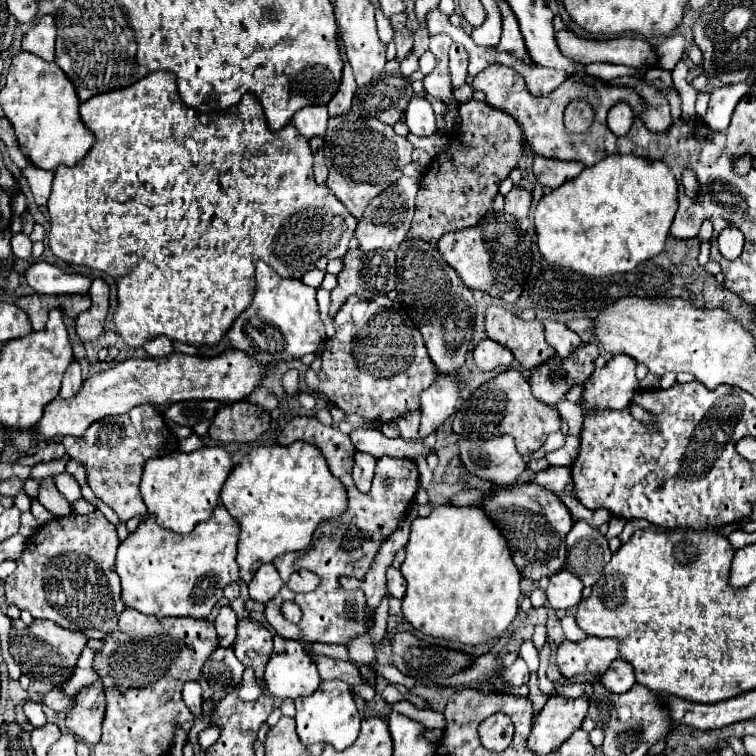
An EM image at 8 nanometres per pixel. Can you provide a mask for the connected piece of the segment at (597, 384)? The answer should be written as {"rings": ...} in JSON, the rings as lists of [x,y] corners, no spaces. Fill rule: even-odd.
{"rings":[[[613,356],[601,370],[595,370],[583,384],[581,408],[585,414],[593,410],[617,408],[623,410],[631,404],[633,394],[639,390],[635,378],[635,360],[631,356]]]}

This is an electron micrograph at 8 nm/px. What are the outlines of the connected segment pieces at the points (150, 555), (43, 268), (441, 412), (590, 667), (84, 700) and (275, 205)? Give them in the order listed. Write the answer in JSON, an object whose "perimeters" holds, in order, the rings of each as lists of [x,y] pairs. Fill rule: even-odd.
{"perimeters":[[[[217,506],[217,508],[213,510],[213,514],[211,514],[209,522],[201,522],[201,524],[197,524],[197,526],[193,528],[193,532],[191,532],[191,534],[187,534],[187,536],[179,536],[179,534],[171,532],[171,530],[159,528],[159,526],[157,526],[157,522],[155,522],[155,518],[147,516],[147,518],[137,526],[137,530],[135,530],[135,532],[131,532],[131,534],[129,534],[129,536],[119,544],[119,548],[117,548],[115,572],[117,572],[117,574],[119,574],[119,578],[121,578],[121,598],[123,598],[125,606],[135,608],[135,610],[139,610],[139,612],[143,612],[143,614],[147,614],[147,616],[155,616],[155,618],[167,618],[167,616],[207,618],[207,616],[211,614],[213,606],[217,604],[217,600],[219,600],[219,598],[223,598],[223,588],[225,588],[229,582],[235,582],[235,580],[237,580],[237,576],[239,576],[237,562],[235,562],[235,554],[237,554],[237,536],[239,536],[239,526],[237,526],[237,522],[233,520],[233,516],[227,512],[227,508],[225,508],[225,506]]],[[[35,262],[25,272],[29,286],[37,294],[87,294],[91,280],[79,274],[67,274],[47,262]]],[[[439,376],[423,394],[419,394],[419,412],[421,426],[441,426],[445,420],[455,413],[455,402],[459,398],[459,380],[455,376]]],[[[587,636],[581,642],[563,640],[557,646],[557,666],[565,678],[577,674],[603,674],[619,656],[619,642],[615,638]]],[[[99,682],[81,690],[75,706],[67,712],[65,728],[83,742],[95,746],[101,738],[101,722],[105,714],[105,692]]],[[[155,72],[135,82],[135,86],[107,92],[107,94],[98,94],[89,98],[87,102],[81,102],[79,114],[85,128],[93,132],[95,144],[85,154],[85,158],[79,160],[73,168],[59,166],[55,170],[51,196],[47,202],[49,218],[51,218],[49,248],[53,250],[57,258],[69,264],[81,264],[87,268],[103,270],[115,278],[117,290],[119,290],[119,306],[115,310],[113,322],[115,322],[117,334],[125,340],[127,346],[139,348],[147,340],[153,340],[161,334],[191,346],[215,346],[227,334],[233,320],[251,304],[251,298],[255,292],[255,264],[259,260],[269,264],[283,278],[301,278],[305,272],[315,268],[325,270],[329,260],[345,256],[351,234],[355,232],[357,220],[351,214],[347,214],[347,208],[333,196],[333,192],[327,186],[319,186],[313,180],[313,158],[311,158],[309,142],[299,134],[299,130],[293,124],[285,126],[279,132],[271,132],[267,128],[261,102],[255,98],[255,94],[245,94],[239,100],[239,104],[227,112],[207,116],[185,106],[185,102],[179,98],[177,84],[173,84],[171,80],[171,72]],[[229,114],[235,114],[235,118],[229,120],[227,118]]]]}

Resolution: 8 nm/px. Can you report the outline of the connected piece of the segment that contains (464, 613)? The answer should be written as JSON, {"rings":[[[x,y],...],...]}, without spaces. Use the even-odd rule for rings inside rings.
{"rings":[[[439,504],[427,518],[417,516],[411,520],[407,558],[401,564],[401,574],[407,580],[407,592],[401,604],[403,618],[415,630],[433,638],[461,642],[467,646],[485,644],[507,630],[519,608],[521,576],[511,560],[509,546],[485,512],[475,506],[455,508],[451,504]]]}

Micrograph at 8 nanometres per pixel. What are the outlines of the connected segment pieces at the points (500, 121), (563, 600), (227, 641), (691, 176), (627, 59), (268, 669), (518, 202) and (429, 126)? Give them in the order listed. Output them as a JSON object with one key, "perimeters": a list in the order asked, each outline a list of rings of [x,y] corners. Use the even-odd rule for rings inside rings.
{"perimeters":[[[[469,100],[459,106],[459,130],[449,136],[449,144],[441,150],[429,170],[421,176],[417,210],[411,238],[423,238],[425,242],[439,240],[443,234],[475,226],[489,210],[493,198],[499,192],[499,184],[517,166],[523,152],[523,134],[519,124],[505,112],[491,108],[487,102]],[[455,140],[461,150],[455,150]]],[[[561,570],[549,578],[547,586],[549,606],[553,610],[569,610],[577,606],[577,602],[581,600],[581,590],[583,582],[579,582],[579,578],[575,578],[571,572]]],[[[221,606],[217,620],[215,620],[215,628],[217,628],[217,636],[219,636],[219,644],[229,648],[235,642],[235,626],[237,626],[237,616],[233,612],[231,606]]],[[[688,168],[684,169],[681,181],[686,195],[691,198],[695,197],[699,191],[699,184],[697,184],[694,172]]],[[[569,30],[555,32],[559,52],[583,66],[591,62],[613,62],[625,66],[641,66],[655,62],[655,50],[645,40],[617,38],[617,40],[583,40]]],[[[273,638],[273,654],[265,666],[265,688],[275,698],[311,696],[321,684],[315,664],[297,640]]],[[[515,186],[505,196],[505,214],[511,214],[517,220],[527,218],[529,206],[531,206],[531,192],[527,192],[527,190],[521,190],[521,188]]],[[[411,98],[405,108],[405,124],[409,126],[409,132],[417,136],[435,134],[435,114],[431,104],[425,98]]]]}

